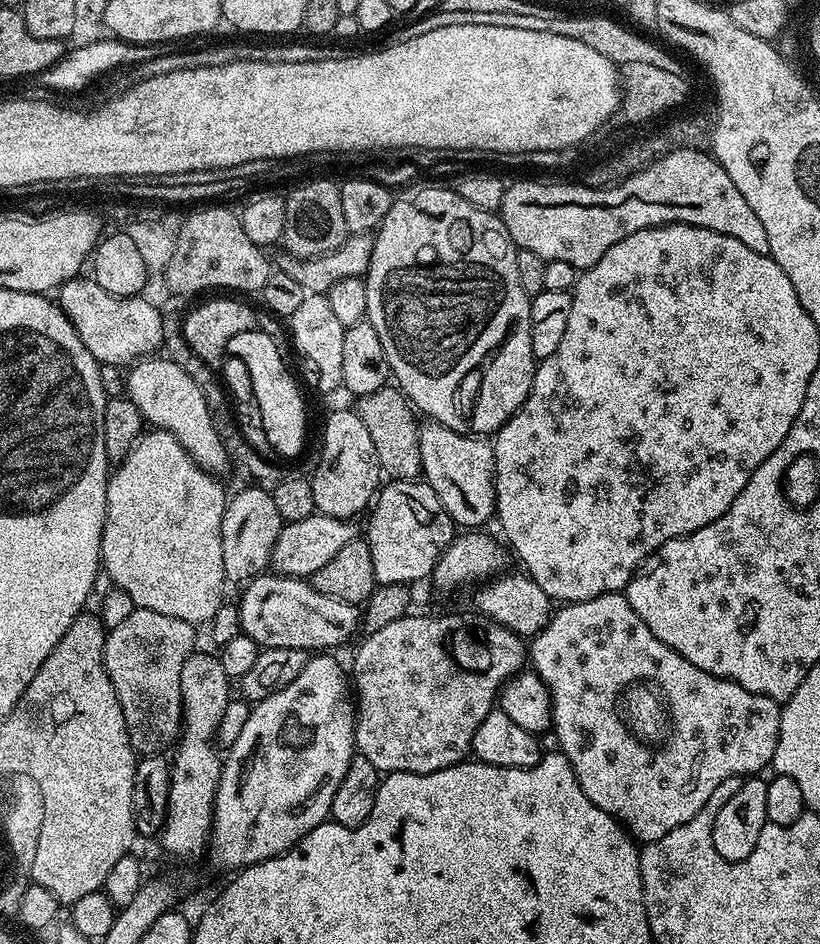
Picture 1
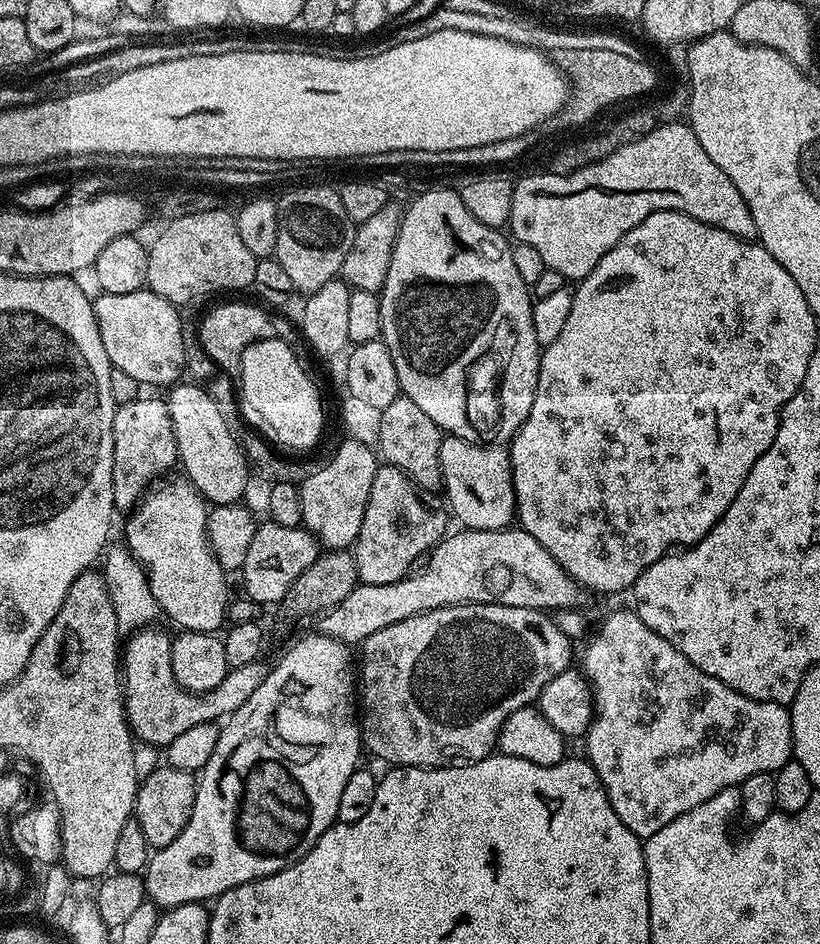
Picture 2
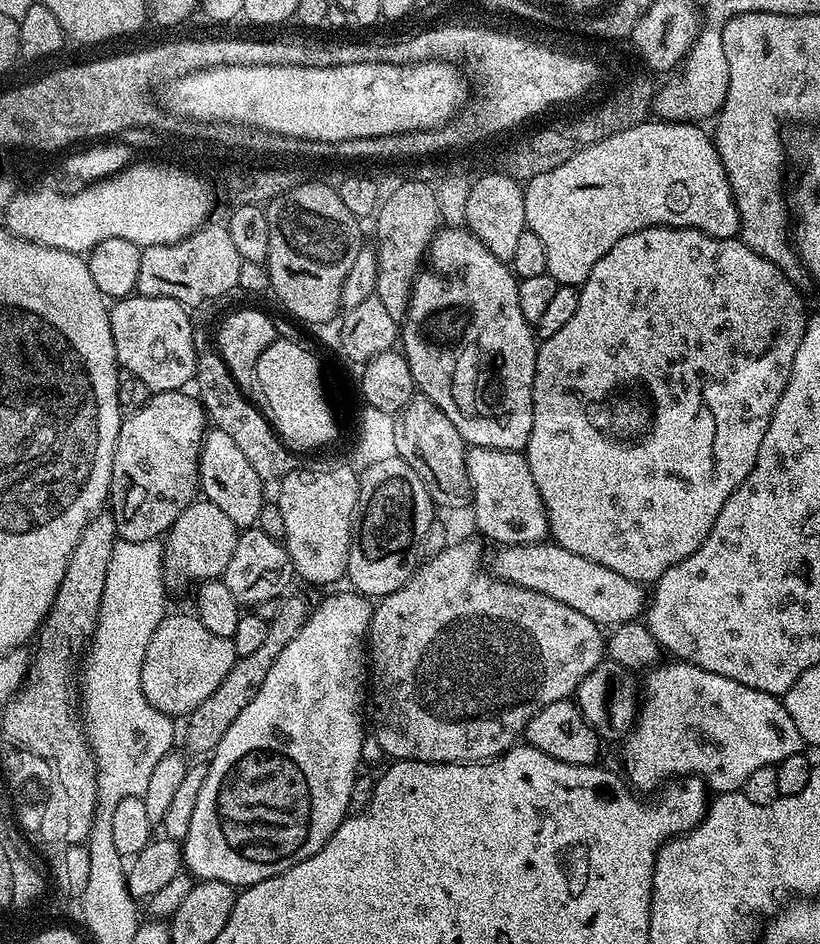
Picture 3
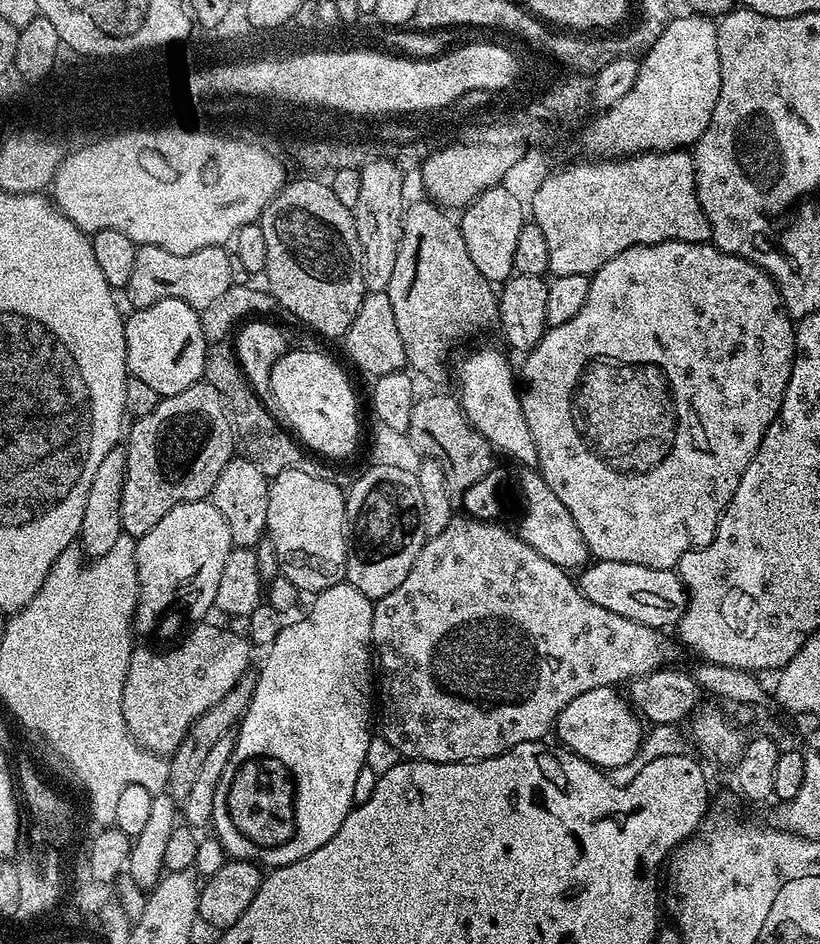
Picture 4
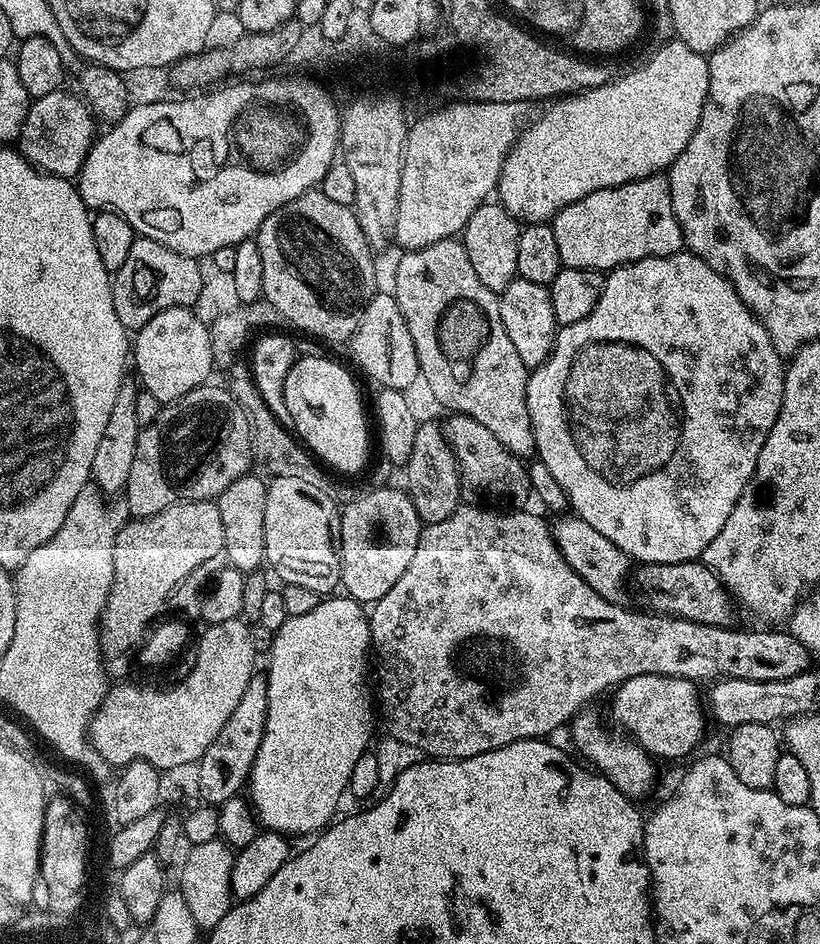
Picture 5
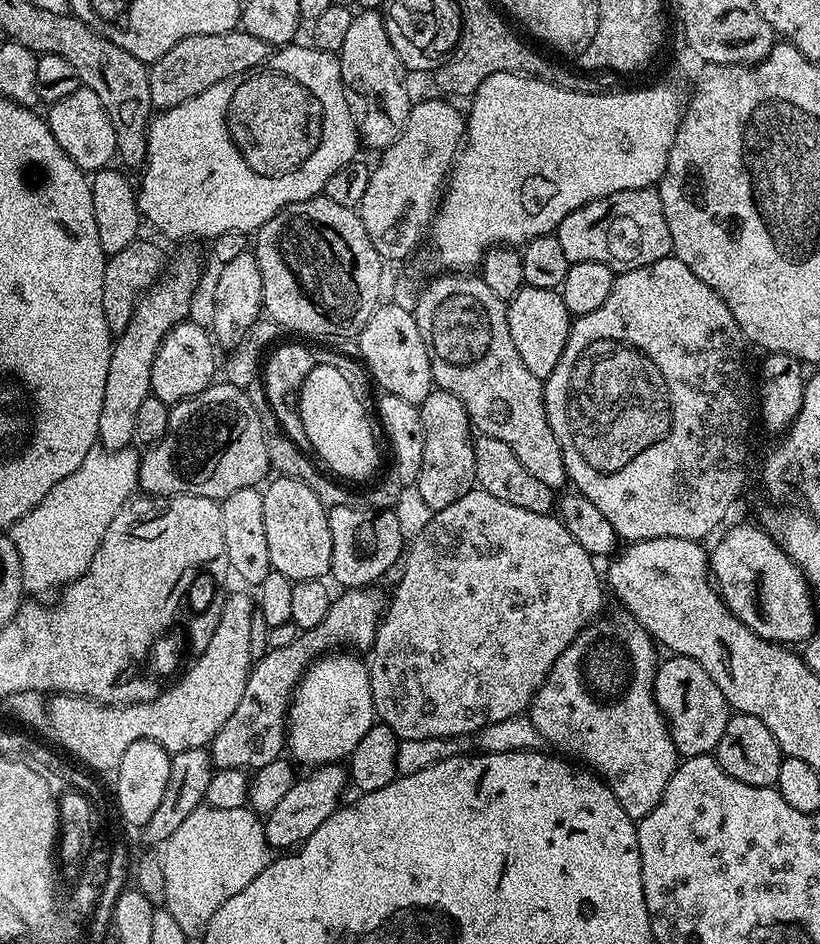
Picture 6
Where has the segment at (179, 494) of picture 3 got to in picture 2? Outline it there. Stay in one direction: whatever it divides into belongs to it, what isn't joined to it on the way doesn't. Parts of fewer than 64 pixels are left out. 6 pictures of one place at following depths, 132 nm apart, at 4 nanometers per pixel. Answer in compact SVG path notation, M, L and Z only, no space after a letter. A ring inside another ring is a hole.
M147 394L134 402L116 405L114 414L114 462L112 463L112 489L117 509L131 510L140 503L145 492L178 464L176 439L167 403Z

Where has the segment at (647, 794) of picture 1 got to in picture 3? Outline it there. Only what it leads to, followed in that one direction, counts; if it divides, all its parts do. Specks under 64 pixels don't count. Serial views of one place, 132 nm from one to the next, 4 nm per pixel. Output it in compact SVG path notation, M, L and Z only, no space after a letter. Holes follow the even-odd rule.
M673 659L671 663L660 662L647 669L648 677L642 680L640 710L631 732L623 741L623 775L637 793L655 793L669 780L682 776L700 776L716 794L739 792L754 770L801 755L804 739L798 734L798 726L794 726L794 718L790 718L781 697L742 686L742 682L734 682L734 678L722 678L722 674L702 670L702 666L689 664L687 660Z

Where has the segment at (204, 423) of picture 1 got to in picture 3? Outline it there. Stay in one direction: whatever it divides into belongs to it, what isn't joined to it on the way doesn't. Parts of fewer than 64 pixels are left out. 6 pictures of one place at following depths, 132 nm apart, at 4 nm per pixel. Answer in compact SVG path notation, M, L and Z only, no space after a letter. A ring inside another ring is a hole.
M213 427L205 435L204 445L200 451L200 486L203 499L214 502L218 510L222 510L234 522L237 529L243 530L255 525L258 514L262 514L262 506L266 503L264 496L265 481L258 478L254 466L246 462L242 450L222 430Z

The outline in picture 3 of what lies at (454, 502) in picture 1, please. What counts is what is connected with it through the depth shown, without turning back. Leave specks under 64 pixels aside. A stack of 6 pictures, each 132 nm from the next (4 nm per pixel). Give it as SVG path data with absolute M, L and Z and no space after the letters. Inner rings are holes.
M469 447L466 470L472 487L470 513L485 541L497 540L497 545L507 546L539 544L549 539L548 515L542 494L538 494L538 486L534 486L534 474L530 474L528 457L523 451Z

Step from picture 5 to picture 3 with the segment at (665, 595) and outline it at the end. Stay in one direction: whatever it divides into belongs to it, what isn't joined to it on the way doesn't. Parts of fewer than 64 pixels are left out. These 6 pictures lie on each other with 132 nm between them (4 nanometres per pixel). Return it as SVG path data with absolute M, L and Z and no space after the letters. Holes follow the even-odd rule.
M509 544L499 551L493 558L492 565L490 560L492 575L526 590L546 594L546 598L558 598L558 602L566 602L570 610L586 614L586 618L590 618L598 626L630 623L645 611L645 585L639 584L637 580L622 578L622 574L614 574L614 570L598 566L598 562L590 562L590 558L570 554L570 550L566 550L561 544Z

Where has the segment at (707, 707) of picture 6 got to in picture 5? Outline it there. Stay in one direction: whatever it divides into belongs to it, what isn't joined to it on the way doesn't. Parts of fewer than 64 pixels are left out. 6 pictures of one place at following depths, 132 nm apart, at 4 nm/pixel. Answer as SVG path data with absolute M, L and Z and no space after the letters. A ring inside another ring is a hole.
M638 674L637 676L632 676L628 680L623 680L623 682L618 685L618 687L611 693L612 696L612 716L625 728L627 735L631 739L635 740L636 745L644 749L649 756L653 758L659 758L661 761L664 760L680 760L683 756L691 757L696 747L700 744L700 739L704 736L704 716L706 720L706 708L702 703L702 692L699 692L697 681L687 680L686 678L674 678L673 676L663 676L662 674Z

